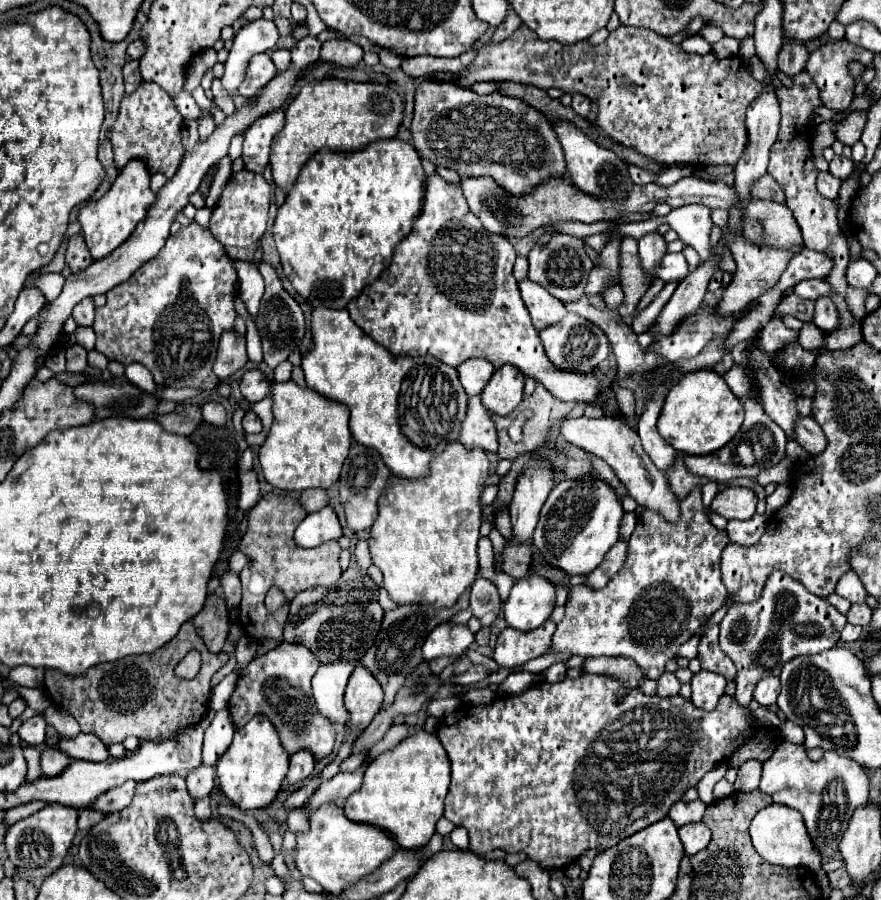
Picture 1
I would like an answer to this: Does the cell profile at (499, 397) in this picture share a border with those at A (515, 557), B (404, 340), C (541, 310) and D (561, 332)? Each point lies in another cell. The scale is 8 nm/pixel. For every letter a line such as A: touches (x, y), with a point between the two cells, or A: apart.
A: apart
B: touches (511, 365)
C: apart
D: apart

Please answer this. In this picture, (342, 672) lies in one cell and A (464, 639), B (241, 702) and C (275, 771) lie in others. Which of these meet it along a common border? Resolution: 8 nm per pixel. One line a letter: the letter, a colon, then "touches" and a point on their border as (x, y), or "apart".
A: apart
B: touches (314, 699)
C: apart

